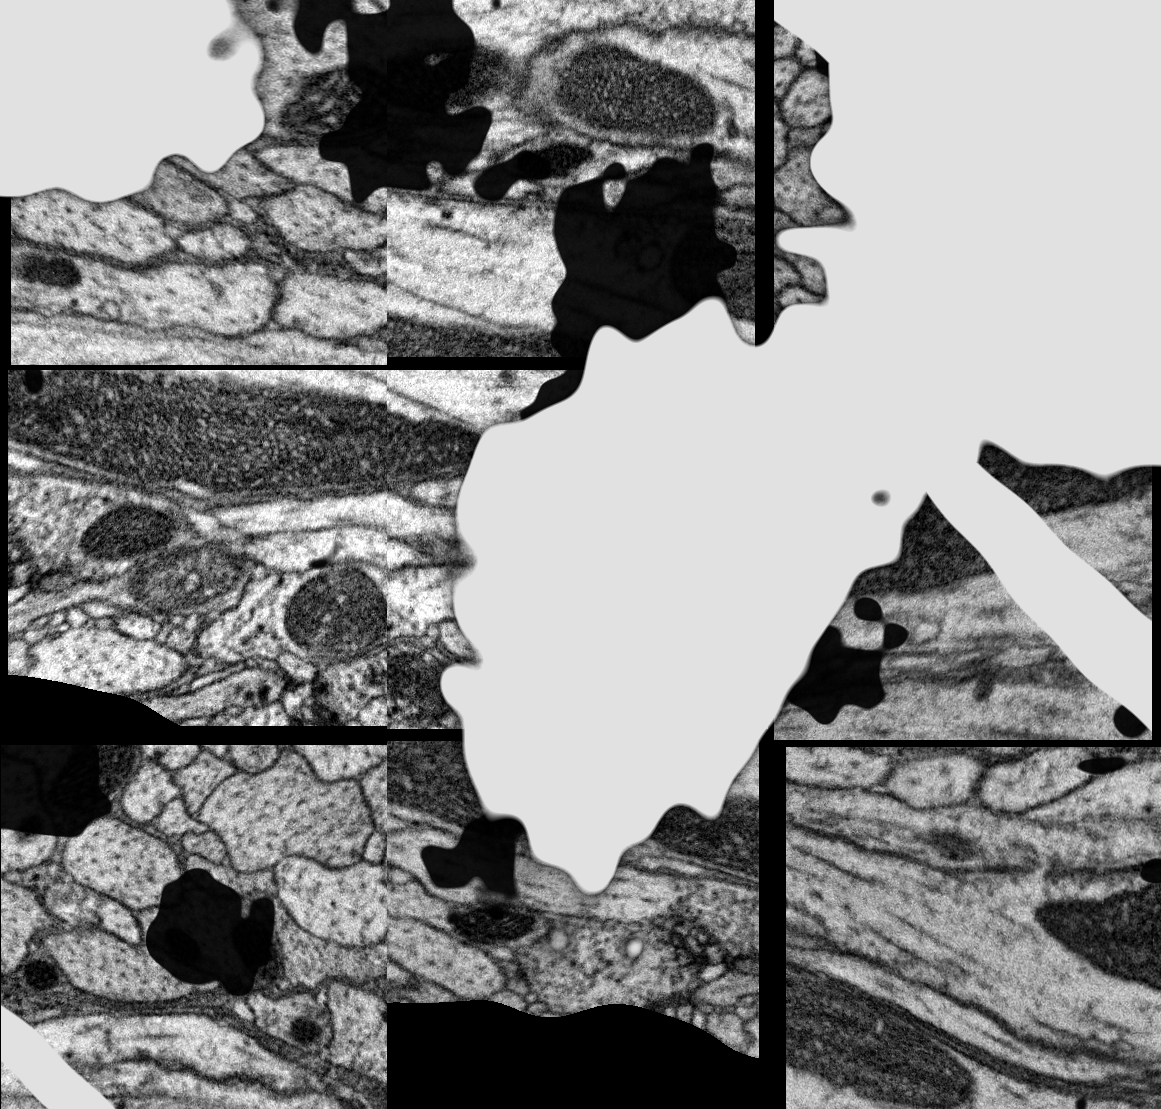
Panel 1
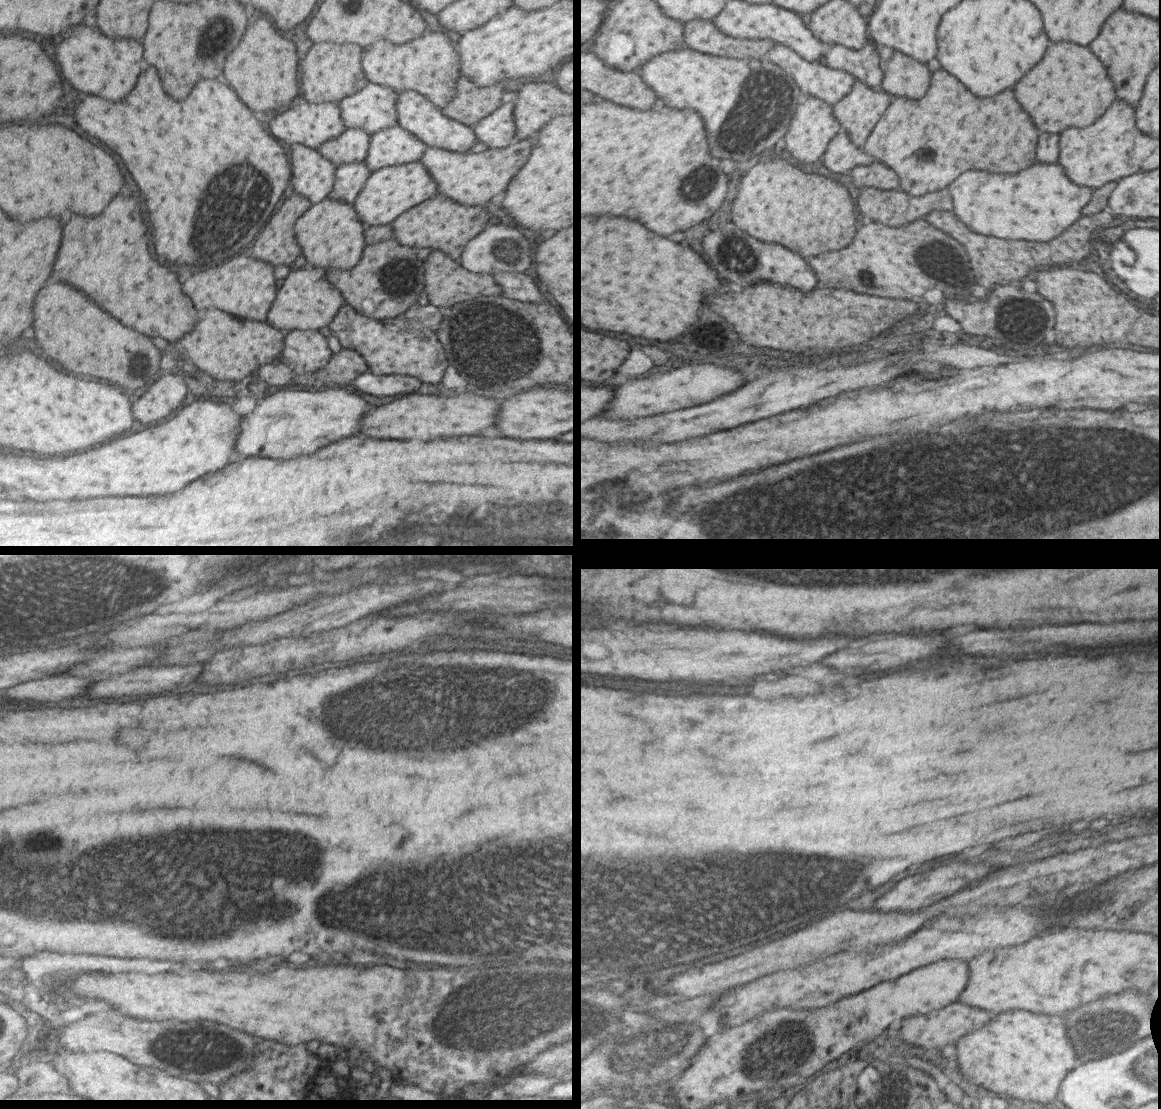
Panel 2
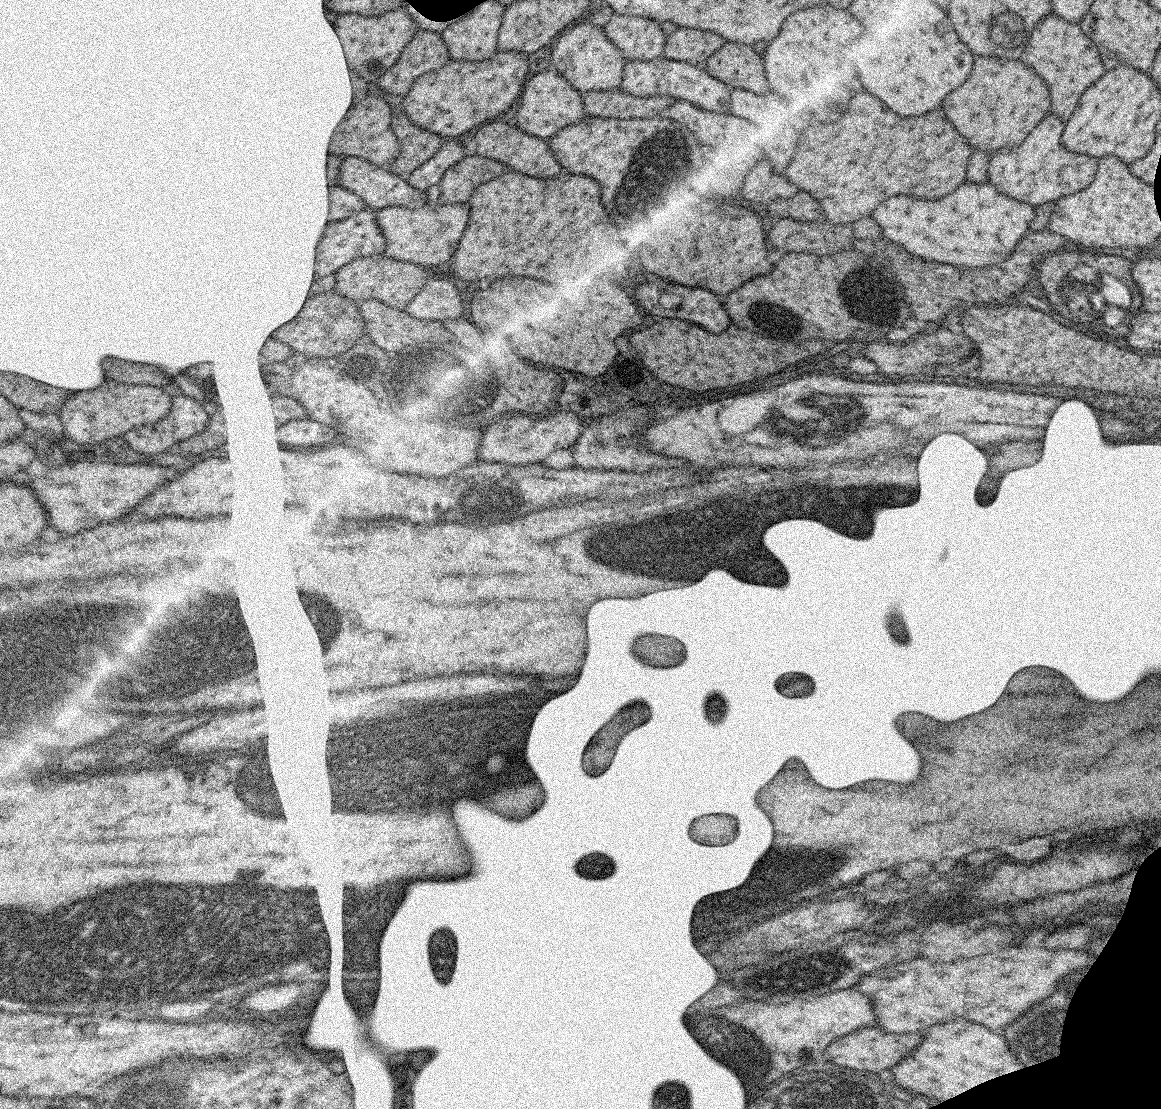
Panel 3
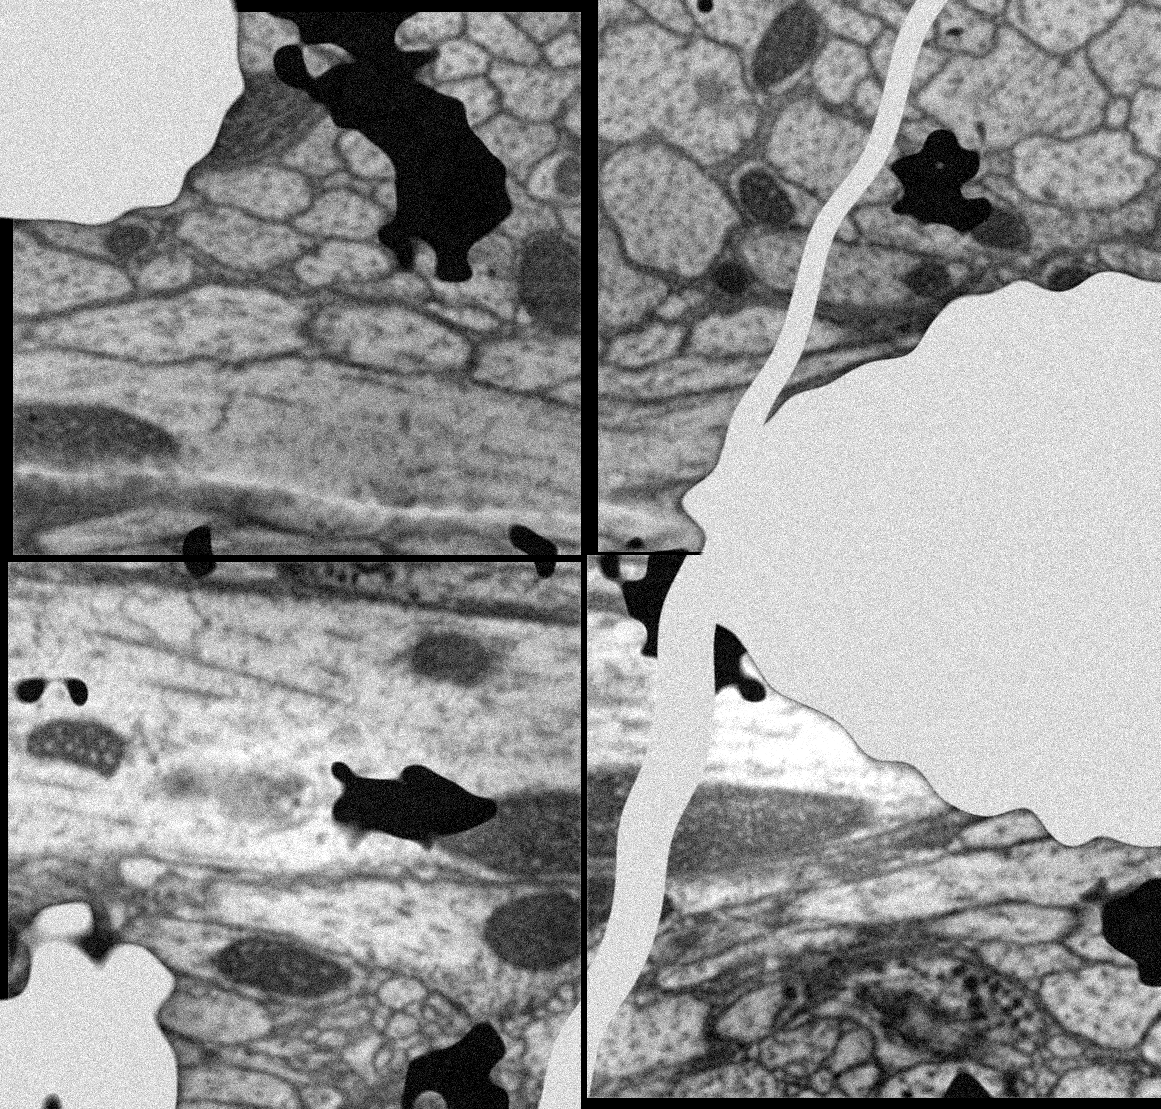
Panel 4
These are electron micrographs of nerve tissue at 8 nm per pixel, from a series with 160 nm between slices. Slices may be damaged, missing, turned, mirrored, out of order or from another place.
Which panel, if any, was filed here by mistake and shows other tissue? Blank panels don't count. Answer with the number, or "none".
none

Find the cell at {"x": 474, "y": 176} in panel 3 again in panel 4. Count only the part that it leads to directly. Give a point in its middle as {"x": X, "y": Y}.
{"x": 606, "y": 5}

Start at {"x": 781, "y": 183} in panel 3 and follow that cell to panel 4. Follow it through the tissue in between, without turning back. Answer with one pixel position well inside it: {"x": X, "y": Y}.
{"x": 869, "y": 99}

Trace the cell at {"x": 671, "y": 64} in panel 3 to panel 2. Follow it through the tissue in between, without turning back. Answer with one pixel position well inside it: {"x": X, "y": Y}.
{"x": 738, "y": 20}

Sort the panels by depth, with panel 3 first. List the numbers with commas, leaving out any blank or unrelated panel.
3, 1, 2, 4

